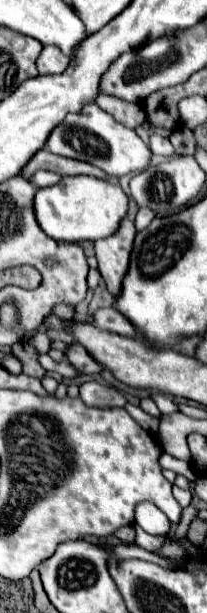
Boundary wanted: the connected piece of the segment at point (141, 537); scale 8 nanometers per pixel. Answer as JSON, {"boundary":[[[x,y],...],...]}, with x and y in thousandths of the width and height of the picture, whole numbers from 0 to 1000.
{"boundary":[[[647,855],[647,861],[657,861],[657,879],[652,886],[696,896],[720,896],[720,883],[763,883],[763,897],[783,892],[797,874],[734,874],[681,863],[667,856]]]}

